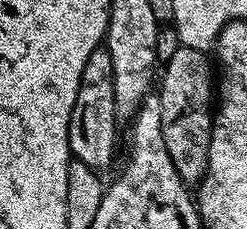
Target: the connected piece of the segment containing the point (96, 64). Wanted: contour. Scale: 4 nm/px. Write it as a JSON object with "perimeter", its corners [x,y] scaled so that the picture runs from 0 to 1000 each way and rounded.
{"perimeter":[[[401,210],[340,262],[340,332],[324,332],[324,384],[308,402],[308,454],[275,541],[275,611],[287,677],[312,703],[356,716],[356,734],[413,751],[462,690],[462,633],[478,620],[486,520],[470,489],[453,245]]]}

